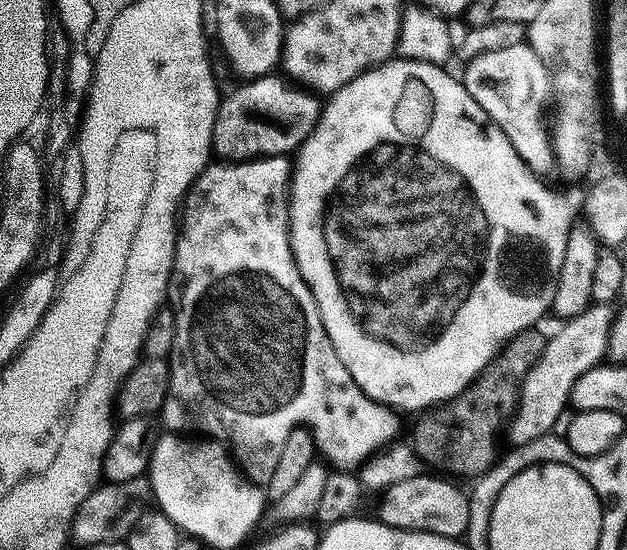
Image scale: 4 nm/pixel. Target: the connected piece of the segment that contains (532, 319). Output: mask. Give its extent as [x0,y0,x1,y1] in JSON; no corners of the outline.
[289,58,577,413]

